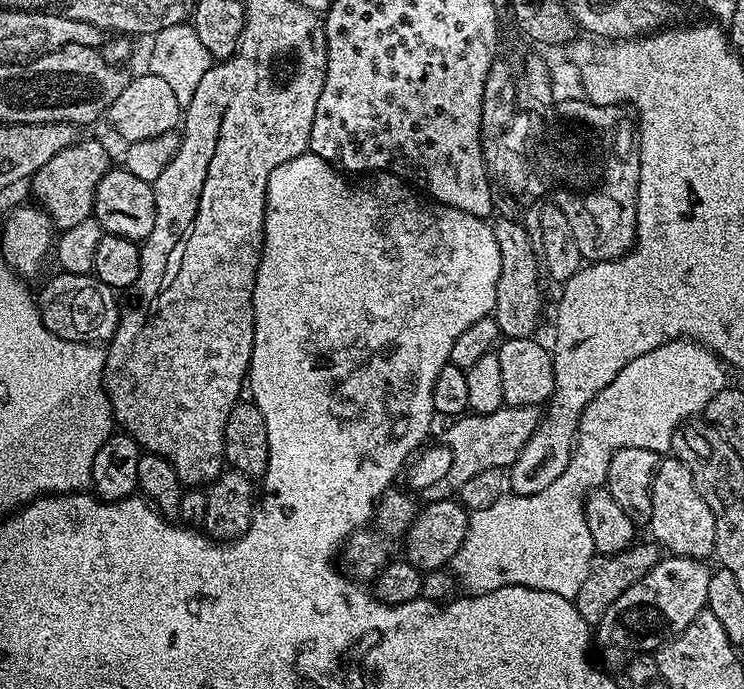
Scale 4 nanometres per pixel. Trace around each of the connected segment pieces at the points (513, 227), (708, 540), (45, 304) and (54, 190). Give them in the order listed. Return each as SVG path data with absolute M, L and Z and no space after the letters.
M519 219L495 221L494 238L498 242L498 254L502 254L502 270L498 274L494 313L501 337L513 340L532 336L535 328L540 324L542 264L538 259L538 253L531 245L530 235Z
M675 454L665 455L656 465L652 479L652 513L646 524L652 527L653 538L665 548L665 553L695 560L704 560L715 553L714 514L710 514L706 498L698 494L690 466Z
M63 270L57 271L57 276L52 276L44 284L40 296L38 292L38 307L40 320L58 338L78 342L79 344L103 345L112 339L120 321L122 311L121 301L116 301L117 293L110 286L106 286L94 274L70 274Z
M77 139L75 144L66 146L66 150L58 150L46 166L42 166L30 178L32 192L40 196L48 217L57 229L63 230L70 226L78 226L78 222L93 219L94 198L98 190L98 182L107 174L110 167L108 152L96 140Z

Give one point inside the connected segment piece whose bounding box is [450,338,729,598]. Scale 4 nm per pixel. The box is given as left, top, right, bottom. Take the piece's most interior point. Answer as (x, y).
(541, 541)

